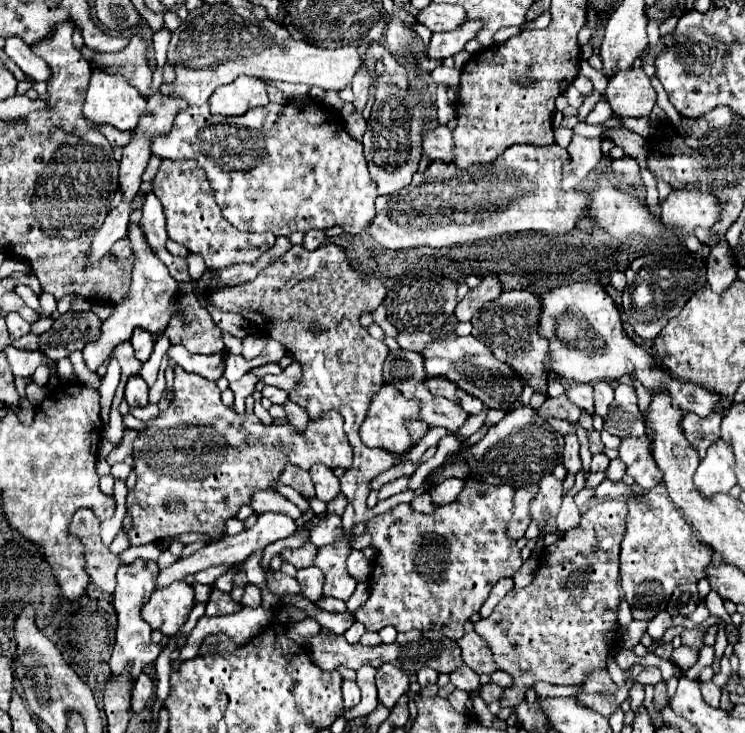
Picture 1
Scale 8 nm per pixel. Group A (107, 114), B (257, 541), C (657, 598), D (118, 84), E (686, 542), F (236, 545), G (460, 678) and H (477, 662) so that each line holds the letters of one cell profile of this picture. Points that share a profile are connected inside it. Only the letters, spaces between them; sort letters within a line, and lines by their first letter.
A D
B F
C E
G
H

